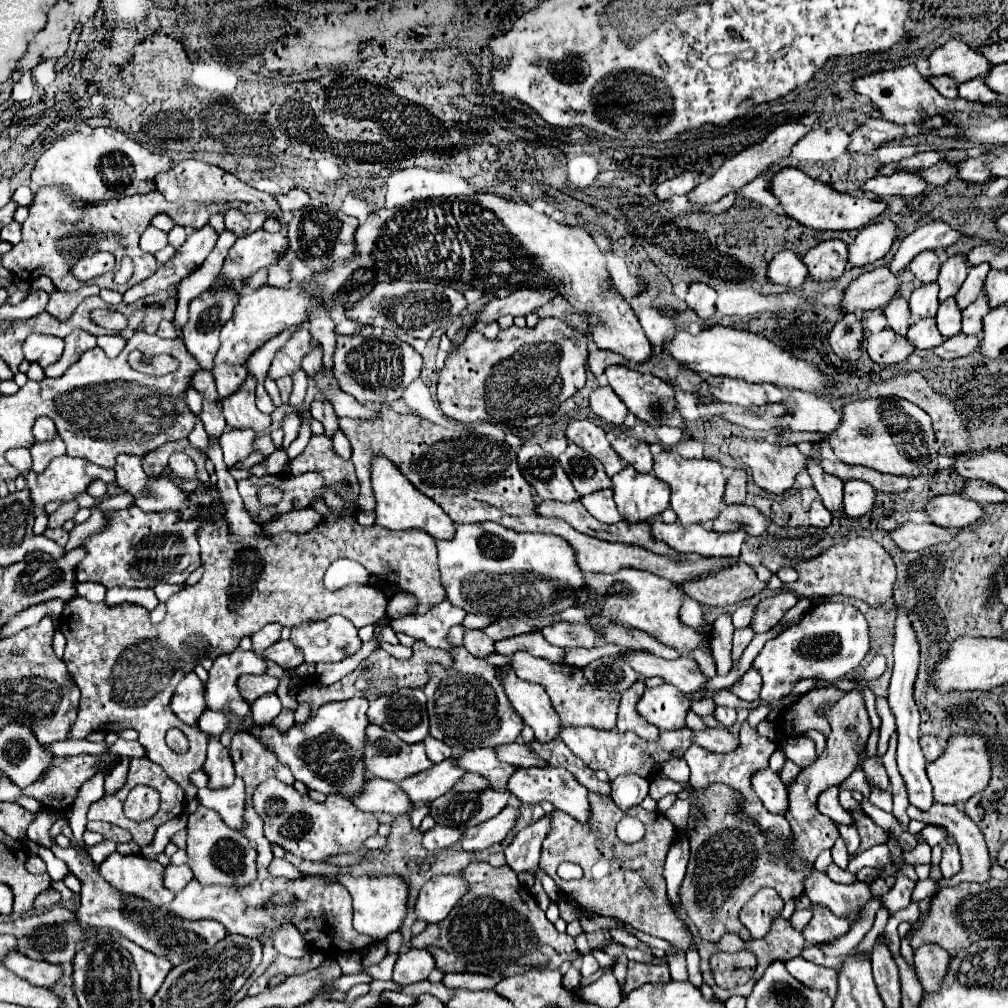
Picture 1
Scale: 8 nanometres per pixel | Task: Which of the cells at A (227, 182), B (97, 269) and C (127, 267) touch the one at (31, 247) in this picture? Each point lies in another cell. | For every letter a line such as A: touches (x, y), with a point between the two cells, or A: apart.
A: touches (202, 203)
B: touches (87, 256)
C: touches (133, 267)

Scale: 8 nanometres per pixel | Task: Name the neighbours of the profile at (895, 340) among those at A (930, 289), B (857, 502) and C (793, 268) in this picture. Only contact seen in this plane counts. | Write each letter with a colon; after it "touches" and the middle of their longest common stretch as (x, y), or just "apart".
A: apart
B: apart
C: apart

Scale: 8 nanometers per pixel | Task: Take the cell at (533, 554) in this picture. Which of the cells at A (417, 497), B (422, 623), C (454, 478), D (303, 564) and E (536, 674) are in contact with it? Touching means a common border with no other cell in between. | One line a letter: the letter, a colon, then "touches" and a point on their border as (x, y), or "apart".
A: touches (452, 534)
B: touches (456, 605)
C: touches (530, 531)
D: touches (438, 570)
E: apart

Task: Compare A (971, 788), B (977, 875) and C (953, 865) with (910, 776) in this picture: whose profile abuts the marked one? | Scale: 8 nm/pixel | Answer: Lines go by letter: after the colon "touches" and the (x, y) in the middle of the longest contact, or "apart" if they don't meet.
A: touches (930, 782)
B: touches (921, 809)
C: apart

